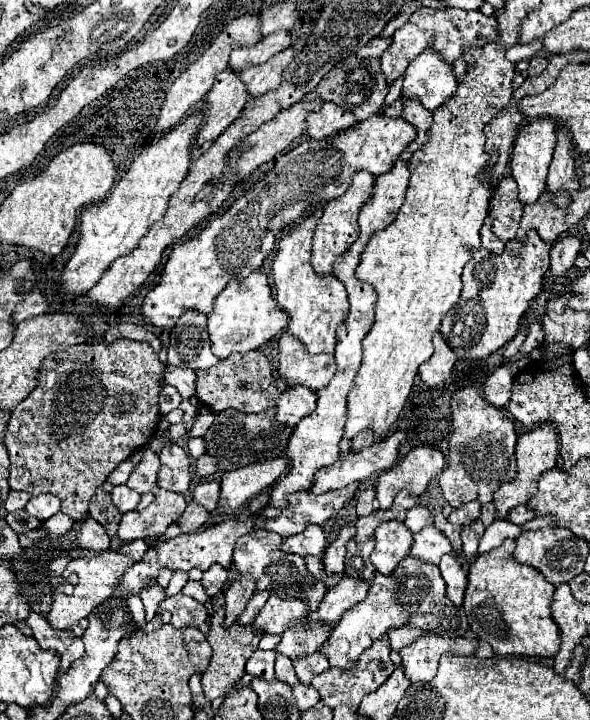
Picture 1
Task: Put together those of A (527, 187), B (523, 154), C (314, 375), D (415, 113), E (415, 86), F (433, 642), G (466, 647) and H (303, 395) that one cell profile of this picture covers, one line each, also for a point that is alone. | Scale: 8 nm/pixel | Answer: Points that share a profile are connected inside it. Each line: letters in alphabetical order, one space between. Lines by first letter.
A B
C
D
E
F G
H

